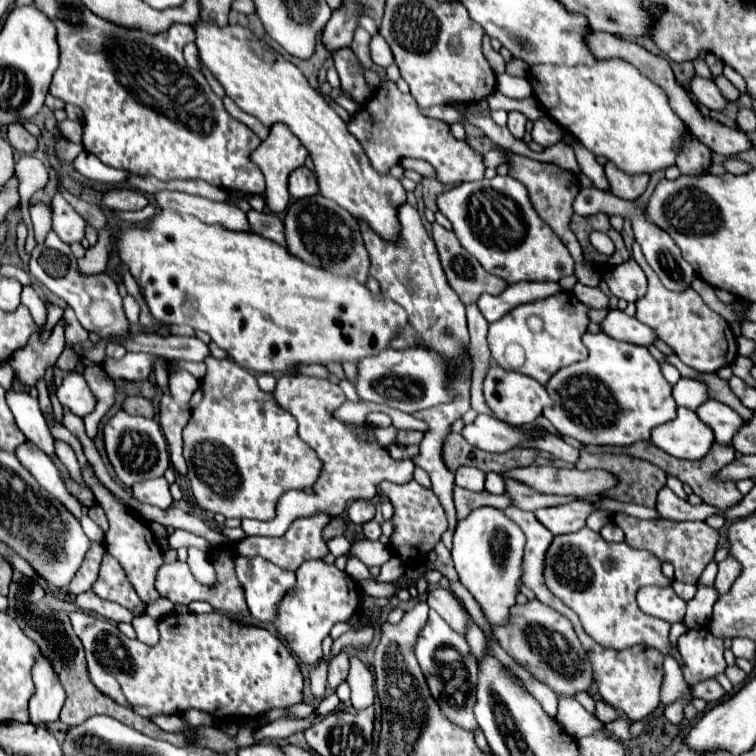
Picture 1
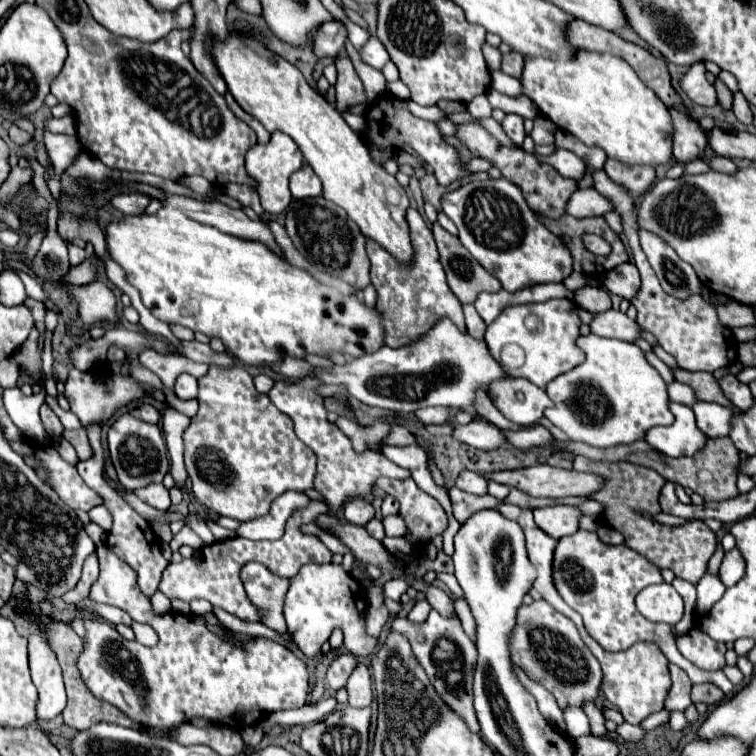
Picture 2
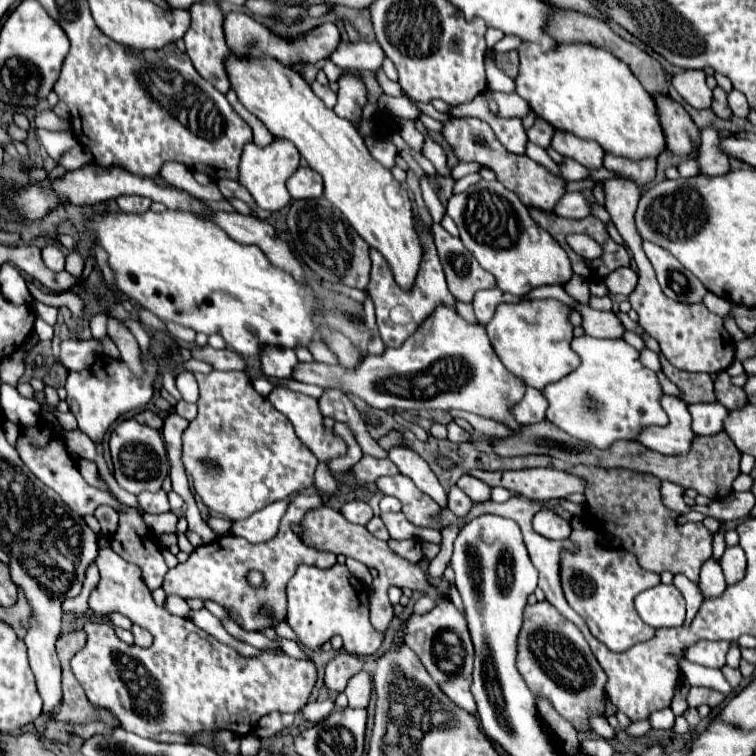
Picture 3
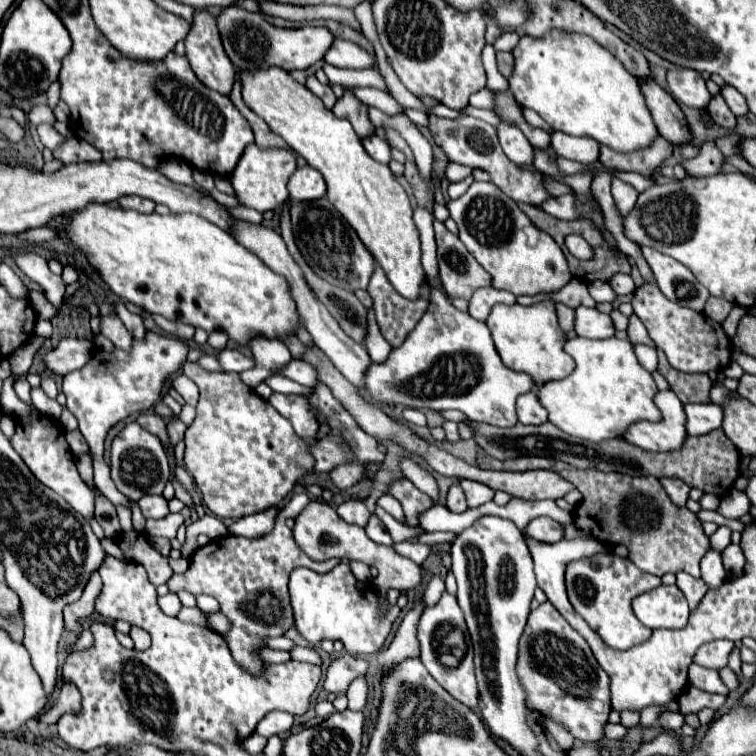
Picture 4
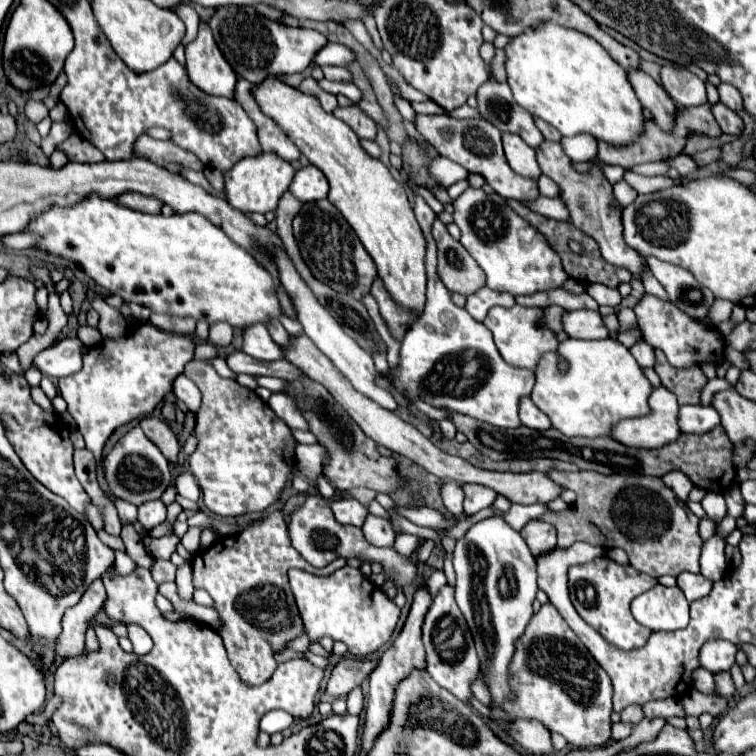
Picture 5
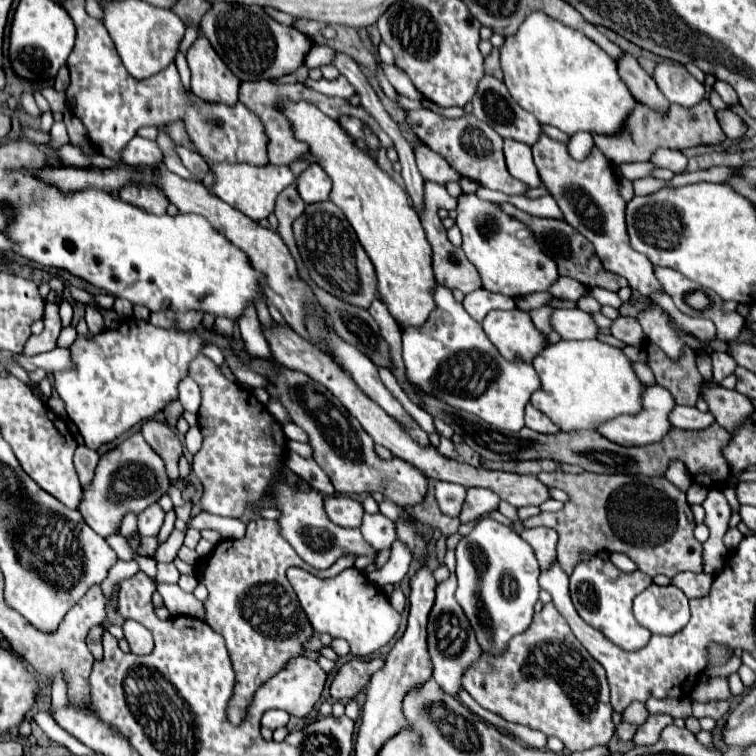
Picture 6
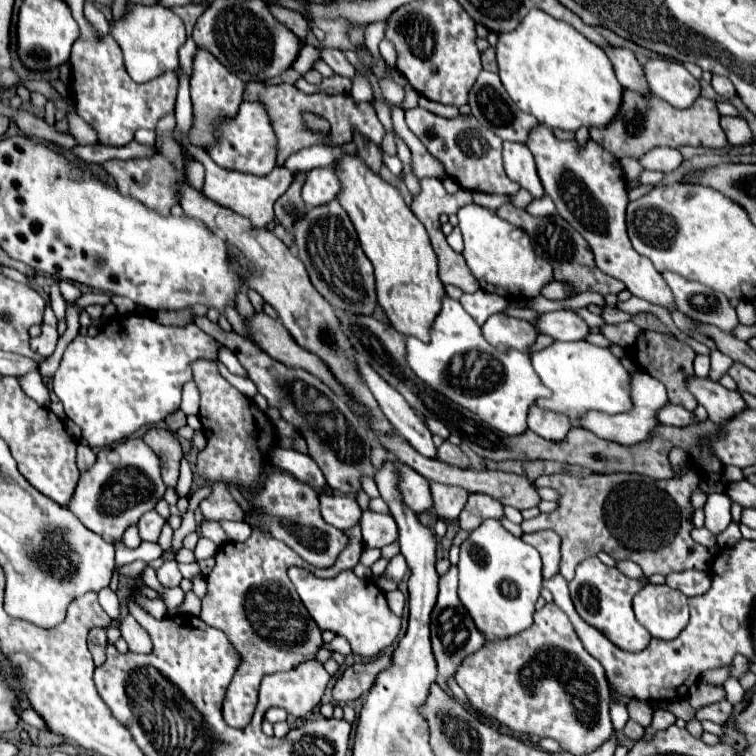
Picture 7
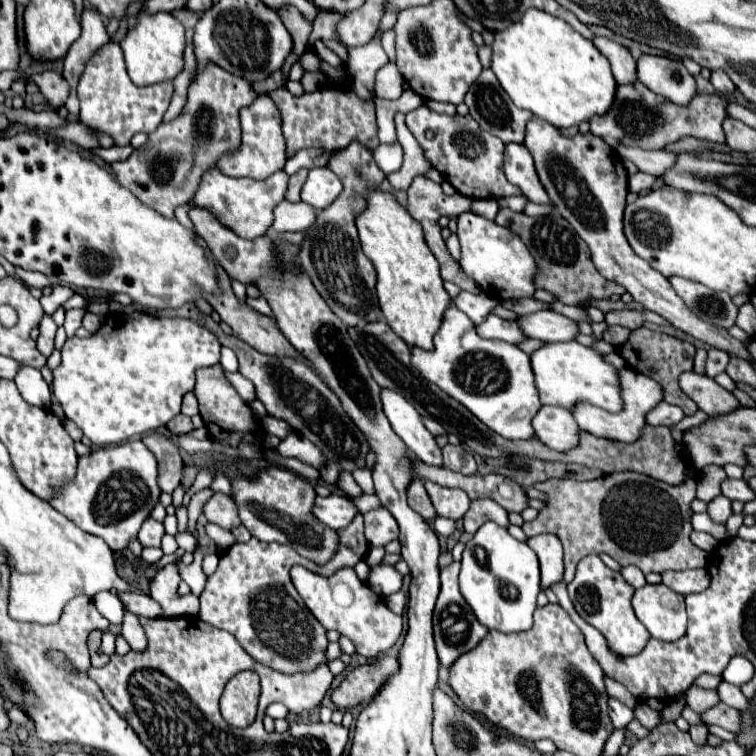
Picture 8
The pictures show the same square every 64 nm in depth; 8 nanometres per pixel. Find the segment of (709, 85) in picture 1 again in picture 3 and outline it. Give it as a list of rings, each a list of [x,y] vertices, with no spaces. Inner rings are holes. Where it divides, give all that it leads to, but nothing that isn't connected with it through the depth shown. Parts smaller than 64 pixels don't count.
[[[684,70],[672,78],[678,94],[694,108],[710,108],[712,90],[706,84],[704,70]]]

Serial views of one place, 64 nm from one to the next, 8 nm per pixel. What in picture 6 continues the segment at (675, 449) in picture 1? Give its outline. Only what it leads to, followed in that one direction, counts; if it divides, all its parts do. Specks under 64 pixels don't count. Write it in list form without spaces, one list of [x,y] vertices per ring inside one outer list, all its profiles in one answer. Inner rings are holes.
[[[654,384],[646,386],[644,408],[636,416],[618,416],[600,426],[600,434],[622,446],[648,446],[660,442],[670,430],[670,412],[676,406],[672,394]]]

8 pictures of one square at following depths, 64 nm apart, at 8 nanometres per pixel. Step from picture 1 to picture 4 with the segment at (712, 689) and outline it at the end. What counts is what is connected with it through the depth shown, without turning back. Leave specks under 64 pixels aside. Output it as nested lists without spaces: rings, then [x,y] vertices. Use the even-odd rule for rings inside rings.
[[[688,686],[686,692],[680,694],[678,702],[680,702],[680,712],[688,714],[688,712],[698,712],[698,710],[702,710],[706,706],[712,708],[712,710],[718,710],[726,702],[726,696],[710,694],[710,692],[704,692],[700,688]]]

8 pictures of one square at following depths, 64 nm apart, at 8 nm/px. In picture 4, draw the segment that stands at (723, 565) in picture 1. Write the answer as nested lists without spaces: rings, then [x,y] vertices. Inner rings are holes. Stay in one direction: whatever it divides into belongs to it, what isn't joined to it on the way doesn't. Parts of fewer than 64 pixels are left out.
[[[736,544],[726,546],[724,552],[722,552],[722,564],[724,564],[724,568],[726,568],[728,578],[738,578],[738,576],[742,576],[744,564],[746,564],[746,558],[744,558],[744,554],[742,554],[742,548],[736,546]]]

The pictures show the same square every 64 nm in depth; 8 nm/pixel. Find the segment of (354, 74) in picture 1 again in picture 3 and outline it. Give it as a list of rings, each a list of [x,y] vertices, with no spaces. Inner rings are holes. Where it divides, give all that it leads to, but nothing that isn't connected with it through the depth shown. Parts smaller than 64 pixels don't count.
[[[344,70],[344,74],[338,80],[338,102],[334,106],[334,112],[346,120],[358,120],[360,108],[366,104],[366,88],[360,78],[352,76],[350,70]]]

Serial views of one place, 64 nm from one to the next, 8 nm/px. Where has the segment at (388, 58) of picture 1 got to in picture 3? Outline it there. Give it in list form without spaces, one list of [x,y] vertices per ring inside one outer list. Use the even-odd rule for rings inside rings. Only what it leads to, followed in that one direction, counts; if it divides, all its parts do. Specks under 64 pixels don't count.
[[[340,42],[340,46],[336,48],[336,52],[330,56],[330,60],[340,66],[340,68],[350,68],[350,70],[358,70],[358,68],[368,68],[368,70],[378,70],[384,62],[386,54],[380,48],[380,44],[374,42]]]

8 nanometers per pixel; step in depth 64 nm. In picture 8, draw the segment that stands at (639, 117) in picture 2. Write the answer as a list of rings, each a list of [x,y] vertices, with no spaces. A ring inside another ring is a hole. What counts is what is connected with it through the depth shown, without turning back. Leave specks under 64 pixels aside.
[[[532,8],[516,24],[512,24],[512,28],[496,32],[494,36],[496,40],[492,44],[492,70],[518,108],[532,112],[556,128],[578,126],[592,116],[604,116],[612,108],[618,84],[610,70],[608,58],[602,56],[590,40],[584,40],[584,36],[580,36],[564,20]]]

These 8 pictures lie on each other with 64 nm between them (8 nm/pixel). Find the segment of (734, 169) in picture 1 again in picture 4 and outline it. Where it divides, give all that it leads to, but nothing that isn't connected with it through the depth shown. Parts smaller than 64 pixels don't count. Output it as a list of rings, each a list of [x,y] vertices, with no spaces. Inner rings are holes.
[[[706,140],[700,146],[700,152],[696,158],[682,162],[684,168],[688,170],[688,174],[692,176],[710,176],[710,174],[718,174],[722,164],[724,164],[724,154],[720,152],[720,148],[714,140]]]

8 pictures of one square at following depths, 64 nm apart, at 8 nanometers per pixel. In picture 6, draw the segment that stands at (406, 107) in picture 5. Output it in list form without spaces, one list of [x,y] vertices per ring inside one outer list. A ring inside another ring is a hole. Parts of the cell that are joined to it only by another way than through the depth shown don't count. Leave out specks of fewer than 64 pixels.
[[[377,59],[376,60],[376,64],[377,64],[377,68],[378,68],[378,81],[379,81],[379,85],[381,87],[381,89],[383,90],[383,92],[385,93],[385,95],[387,97],[389,97],[390,99],[393,100],[393,102],[399,106],[398,102],[397,102],[397,92],[396,90],[393,88],[393,86],[389,83],[387,77],[385,76],[382,67],[380,65],[380,60]]]

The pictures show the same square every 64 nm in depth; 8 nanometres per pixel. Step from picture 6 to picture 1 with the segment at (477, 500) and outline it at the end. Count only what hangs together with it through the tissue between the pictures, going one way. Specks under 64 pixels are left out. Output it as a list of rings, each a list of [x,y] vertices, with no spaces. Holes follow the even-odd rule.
[[[460,466],[456,470],[456,486],[464,486],[468,490],[480,492],[484,490],[484,472],[474,466]]]

